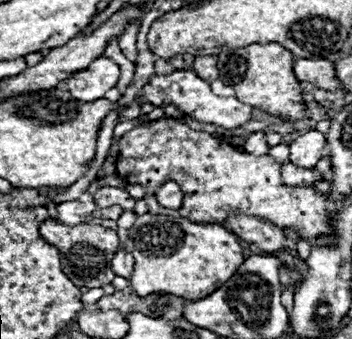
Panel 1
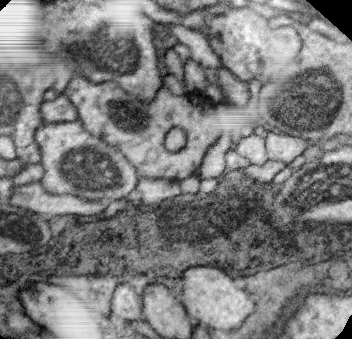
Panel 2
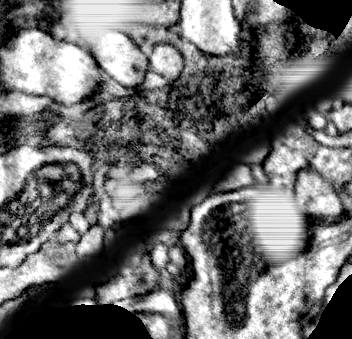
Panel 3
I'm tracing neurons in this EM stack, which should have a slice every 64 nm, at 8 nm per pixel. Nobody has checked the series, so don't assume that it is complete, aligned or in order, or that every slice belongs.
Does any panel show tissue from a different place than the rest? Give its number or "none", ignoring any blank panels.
1

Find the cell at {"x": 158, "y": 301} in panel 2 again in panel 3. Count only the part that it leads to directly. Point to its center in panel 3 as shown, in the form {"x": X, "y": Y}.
{"x": 121, "y": 59}

